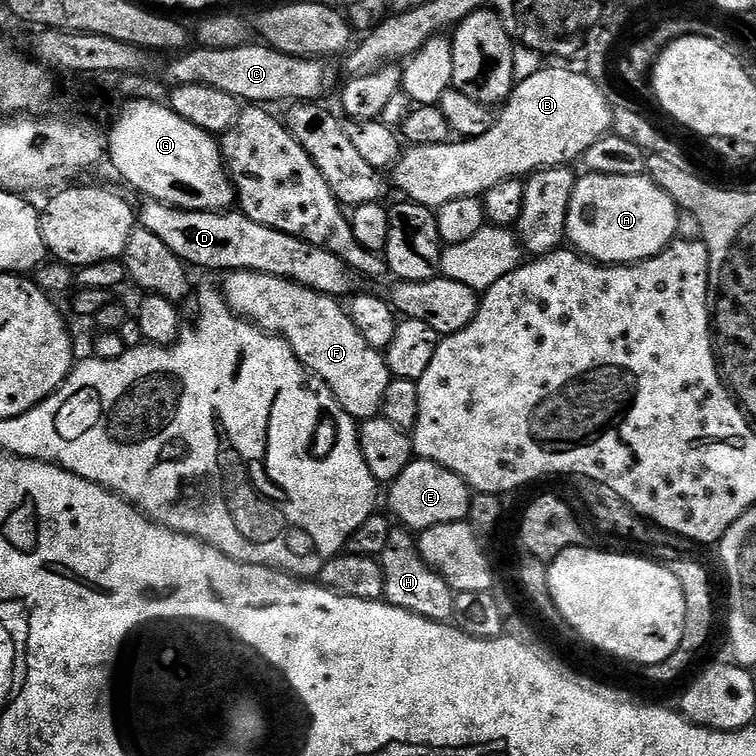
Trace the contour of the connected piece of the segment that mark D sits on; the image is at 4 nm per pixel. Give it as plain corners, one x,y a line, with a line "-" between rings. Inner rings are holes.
145,199
143,203
144,205
139,205
138,208
139,227
150,230
150,234
154,234
154,238
159,238
167,248
174,250
174,254
178,259
184,261
185,265
192,267
193,264
196,268
209,268
212,272
220,272
219,274
261,272
293,280
295,284
301,284
315,292
337,298
344,298
344,295
347,297
353,291
353,289
351,290
352,279
354,279
352,269
343,260
338,259
333,252
321,245
311,244
305,240
299,240
296,236
274,230
270,226
262,226
239,210
203,212
202,210
175,208
164,204
161,200

